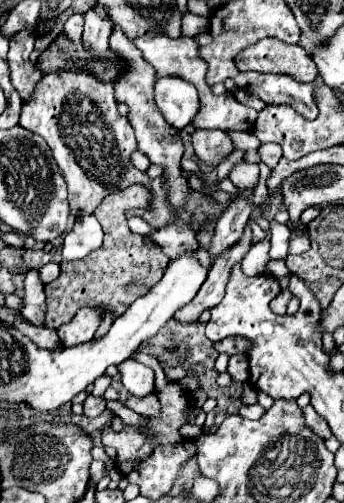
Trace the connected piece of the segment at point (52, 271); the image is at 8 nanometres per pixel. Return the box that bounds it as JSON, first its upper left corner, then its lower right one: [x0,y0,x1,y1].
[38,263,60,285]

